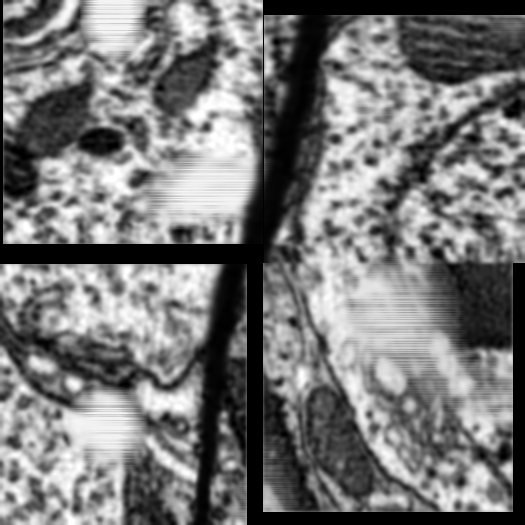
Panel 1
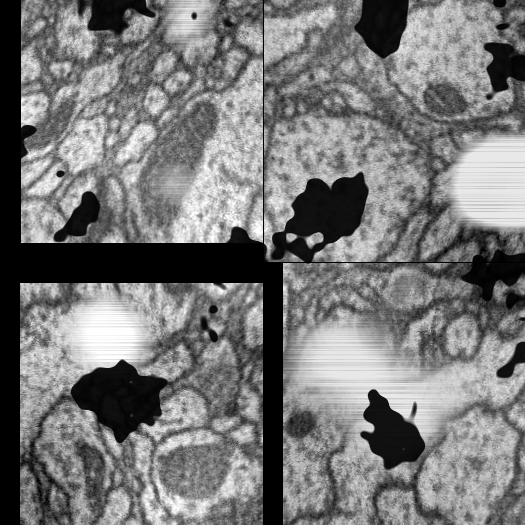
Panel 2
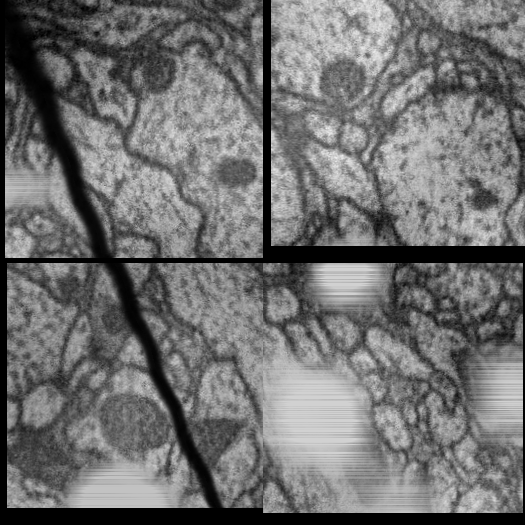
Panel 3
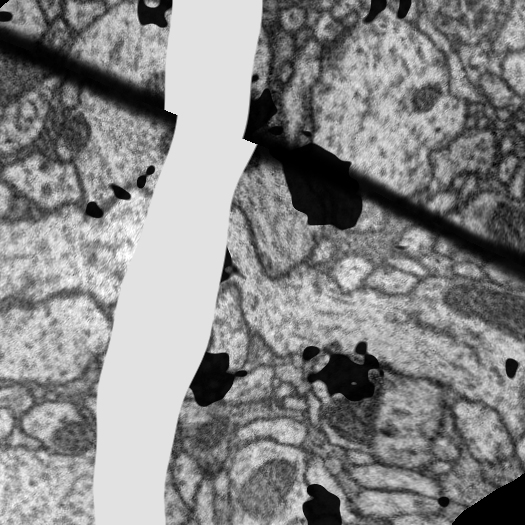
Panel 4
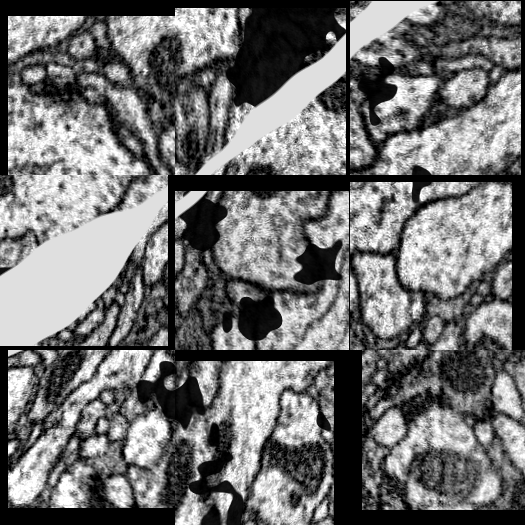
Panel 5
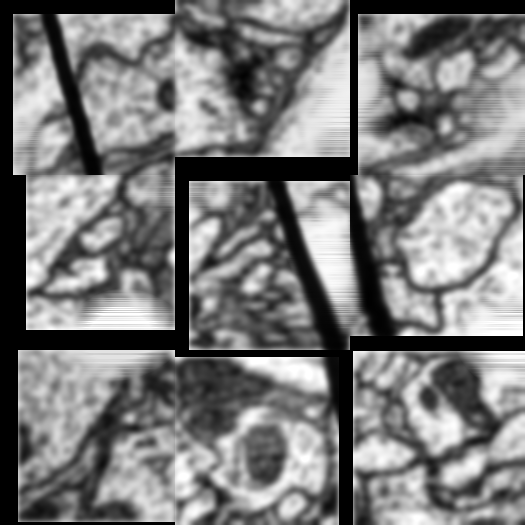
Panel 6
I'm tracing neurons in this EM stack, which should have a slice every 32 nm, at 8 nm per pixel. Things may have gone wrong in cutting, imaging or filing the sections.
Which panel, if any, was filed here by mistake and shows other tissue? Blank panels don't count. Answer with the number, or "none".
1

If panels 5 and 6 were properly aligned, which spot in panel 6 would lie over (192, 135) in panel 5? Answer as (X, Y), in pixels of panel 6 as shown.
(47, 515)

